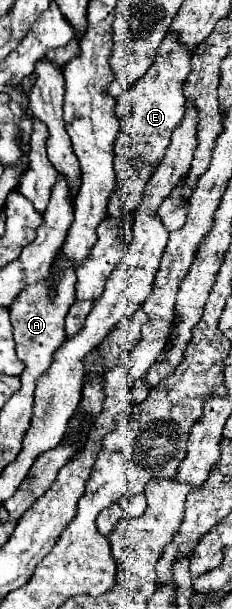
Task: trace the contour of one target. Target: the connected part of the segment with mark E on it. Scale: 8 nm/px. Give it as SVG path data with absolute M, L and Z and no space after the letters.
M164 37L156 59L148 73L136 81L132 89L128 89L116 103L116 115L120 121L120 133L116 139L116 157L114 157L114 169L116 169L116 189L110 195L108 201L108 217L118 221L118 235L120 243L124 247L132 241L132 217L128 213L134 213L142 203L142 193L164 159L166 147L170 145L172 131L180 125L184 111L186 111L186 99L182 95L182 85L186 77L192 71L192 53L180 53L180 45L176 45L176 37Z

